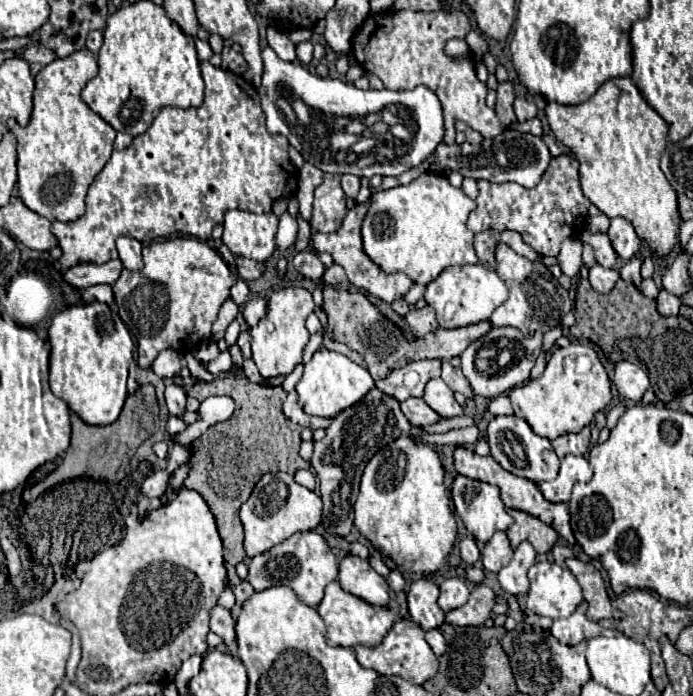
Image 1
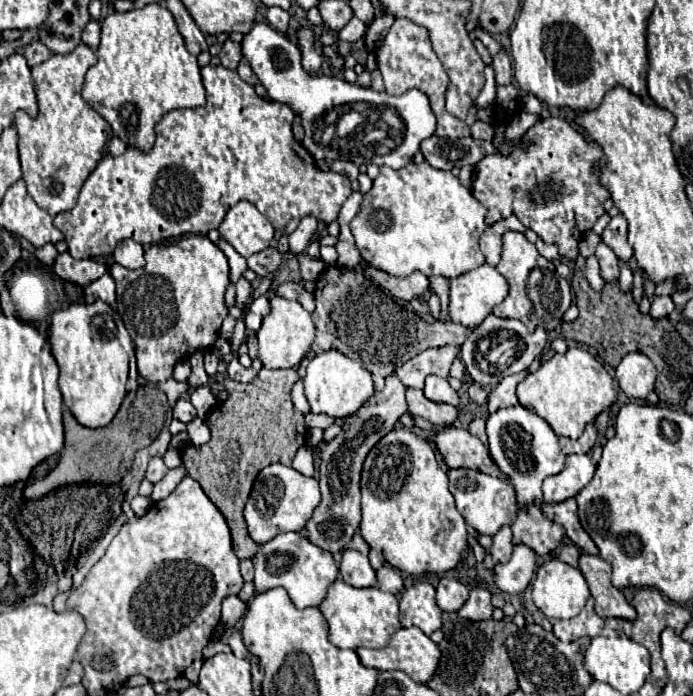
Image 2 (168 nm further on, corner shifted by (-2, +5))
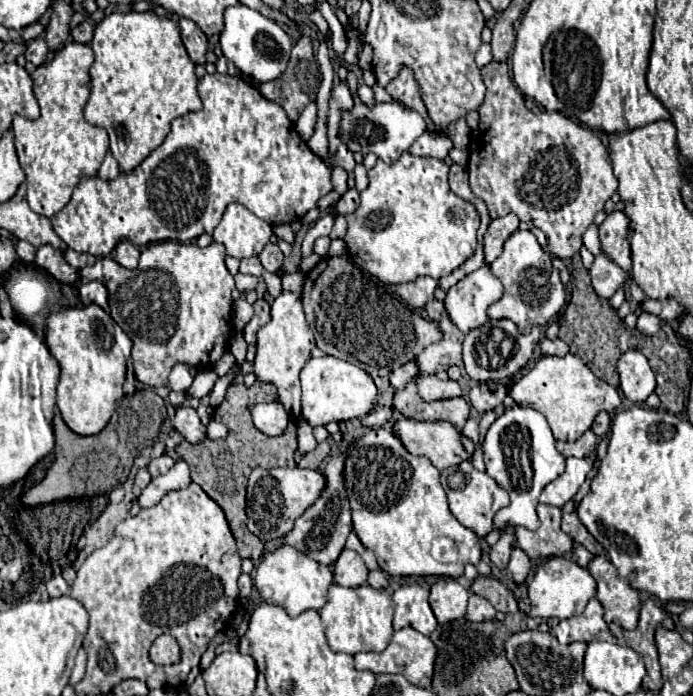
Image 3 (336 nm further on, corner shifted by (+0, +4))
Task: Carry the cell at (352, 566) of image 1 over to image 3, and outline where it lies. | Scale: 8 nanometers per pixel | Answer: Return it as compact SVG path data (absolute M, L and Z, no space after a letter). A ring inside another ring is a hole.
M344 548L338 558L338 578L336 578L336 564L334 564L334 580L340 586L356 588L366 584L366 578L368 578L368 568L364 560L354 550Z

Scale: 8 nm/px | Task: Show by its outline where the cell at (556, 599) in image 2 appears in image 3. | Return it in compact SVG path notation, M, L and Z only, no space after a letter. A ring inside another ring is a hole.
M558 556L558 558L550 558L546 564L542 564L536 570L534 580L528 586L528 596L530 596L530 616L572 618L582 614L588 600L596 596L596 580L586 568L578 566L576 562L564 556Z

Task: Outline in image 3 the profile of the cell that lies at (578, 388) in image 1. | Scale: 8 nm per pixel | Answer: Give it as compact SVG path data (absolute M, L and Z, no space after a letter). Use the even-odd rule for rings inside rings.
M566 354L562 358L542 356L528 374L516 380L516 384L510 388L510 396L516 404L542 412L550 424L554 438L564 442L578 440L592 426L598 412L606 410L612 414L622 404L618 390L608 382L596 378L592 370L572 354Z

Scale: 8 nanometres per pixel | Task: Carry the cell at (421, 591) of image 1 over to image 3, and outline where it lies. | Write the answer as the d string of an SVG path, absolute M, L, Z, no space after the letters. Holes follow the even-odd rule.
M410 584L400 586L392 594L394 604L394 630L410 626L422 634L430 634L436 630L438 622L434 612L430 610L429 589L425 585Z

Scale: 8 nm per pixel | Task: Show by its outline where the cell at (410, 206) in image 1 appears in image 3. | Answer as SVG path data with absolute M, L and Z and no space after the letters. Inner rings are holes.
M404 152L394 164L378 160L376 166L368 170L368 178L368 188L360 192L360 206L356 212L346 216L348 232L344 236L350 258L362 270L368 270L384 284L404 284L426 274L438 280L448 276L474 254L478 246L476 232L480 226L480 216L470 202L458 198L450 190L448 166L442 160L418 158L410 152Z

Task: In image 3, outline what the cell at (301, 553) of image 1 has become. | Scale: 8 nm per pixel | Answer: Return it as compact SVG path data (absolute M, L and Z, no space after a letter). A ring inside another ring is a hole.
M280 546L274 552L266 552L254 576L254 586L258 588L262 602L282 606L290 616L298 616L306 610L320 610L326 604L326 592L330 584L330 568L304 556L292 546Z

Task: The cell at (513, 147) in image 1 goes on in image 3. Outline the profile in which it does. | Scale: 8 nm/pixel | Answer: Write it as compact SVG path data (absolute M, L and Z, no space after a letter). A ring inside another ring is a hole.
M426 130L422 136L418 136L418 138L414 140L414 144L410 146L408 152L410 152L412 156L432 156L432 158L444 160L444 158L448 156L450 148L452 148L450 138Z

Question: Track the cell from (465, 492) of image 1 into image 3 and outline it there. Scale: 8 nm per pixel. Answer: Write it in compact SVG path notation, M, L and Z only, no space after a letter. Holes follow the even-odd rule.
M464 460L458 466L450 466L440 472L440 484L448 496L448 504L452 514L466 526L472 528L480 538L484 538L492 530L492 518L494 514L508 506L508 494L486 474L478 472L470 460Z

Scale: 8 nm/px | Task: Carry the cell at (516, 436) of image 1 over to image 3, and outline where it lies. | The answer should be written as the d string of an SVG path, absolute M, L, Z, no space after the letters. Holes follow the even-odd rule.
M512 406L488 428L482 442L486 472L496 480L498 486L506 488L510 496L510 506L500 508L494 516L494 528L486 536L488 546L494 546L498 542L498 536L506 530L506 526L524 526L528 530L538 528L538 496L546 484L550 484L564 472L564 456L556 450L554 444L556 440L546 418L534 408Z

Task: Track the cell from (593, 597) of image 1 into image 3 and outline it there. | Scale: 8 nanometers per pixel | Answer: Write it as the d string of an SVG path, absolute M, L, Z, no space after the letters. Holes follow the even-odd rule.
M606 554L596 556L588 570L598 584L596 598L604 606L604 620L608 624L618 624L624 630L634 630L638 626L638 612L642 604L638 592L630 586L632 576L622 578Z

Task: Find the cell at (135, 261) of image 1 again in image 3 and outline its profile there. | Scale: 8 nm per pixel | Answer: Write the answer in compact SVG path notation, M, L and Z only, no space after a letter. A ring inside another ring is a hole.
M122 240L118 246L116 246L116 252L114 252L114 260L118 264L122 264L124 268L136 268L138 266L138 258L140 258L140 248L130 244L128 240Z

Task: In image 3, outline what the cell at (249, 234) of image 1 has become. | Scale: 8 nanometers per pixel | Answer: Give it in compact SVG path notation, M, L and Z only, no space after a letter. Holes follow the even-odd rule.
M228 204L220 224L212 234L214 242L224 244L226 254L238 260L260 254L270 242L270 236L272 226L242 204Z

